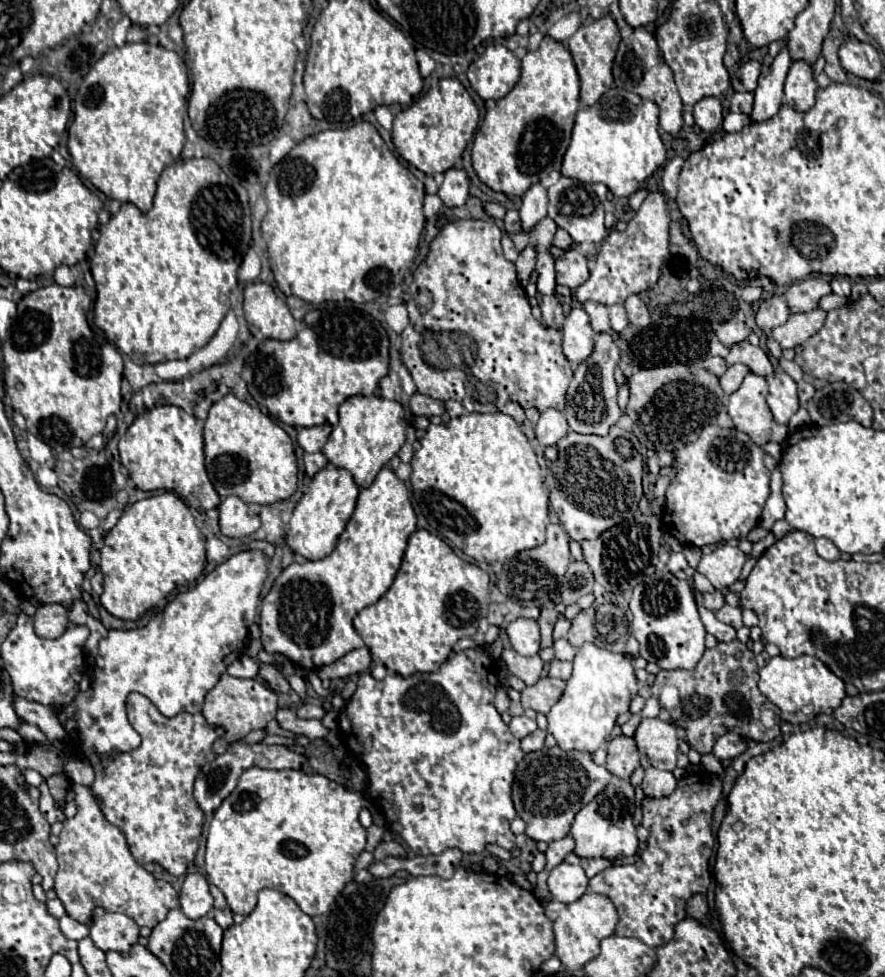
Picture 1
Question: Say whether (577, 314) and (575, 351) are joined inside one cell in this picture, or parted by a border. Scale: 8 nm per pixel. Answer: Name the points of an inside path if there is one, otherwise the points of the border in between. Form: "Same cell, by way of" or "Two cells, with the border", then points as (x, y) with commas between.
Same cell, by way of (579, 335)

